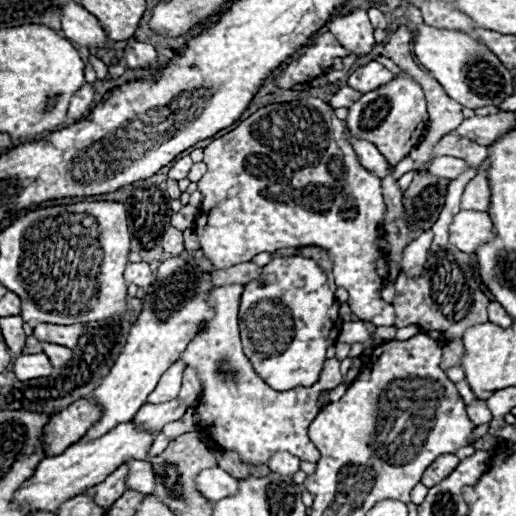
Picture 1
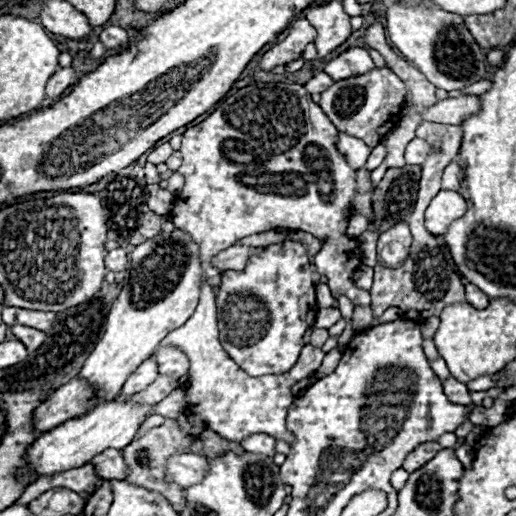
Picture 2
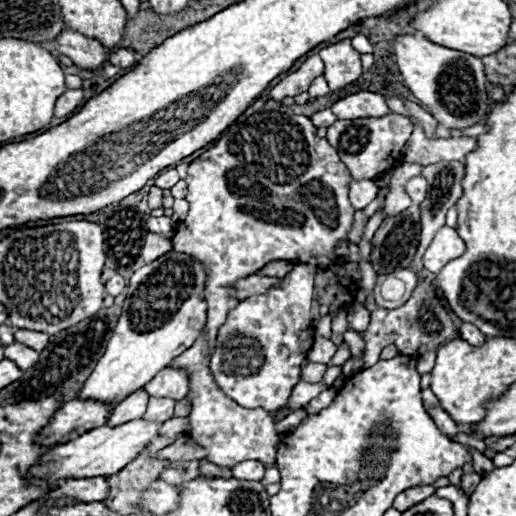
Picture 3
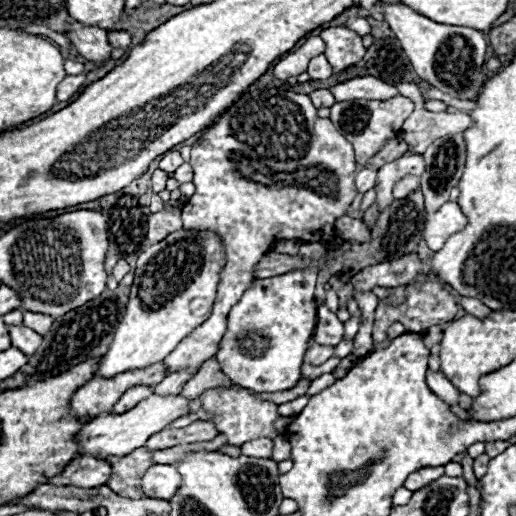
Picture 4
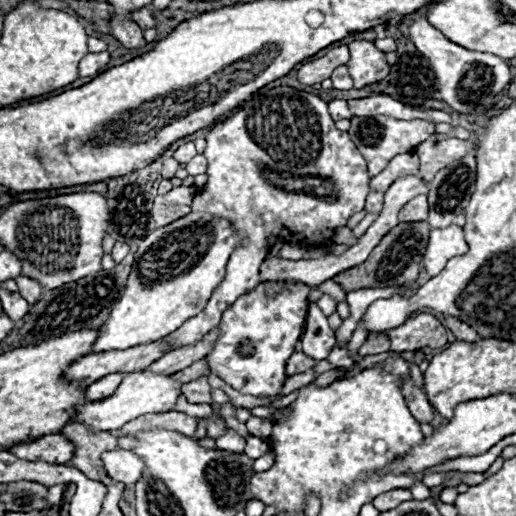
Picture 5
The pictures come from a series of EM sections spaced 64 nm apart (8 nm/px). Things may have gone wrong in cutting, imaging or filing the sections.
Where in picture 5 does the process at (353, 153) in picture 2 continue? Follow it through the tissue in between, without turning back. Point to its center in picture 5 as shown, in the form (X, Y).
(375, 201)

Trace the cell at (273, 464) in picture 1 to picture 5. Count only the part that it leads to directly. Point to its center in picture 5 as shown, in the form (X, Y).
(231, 442)

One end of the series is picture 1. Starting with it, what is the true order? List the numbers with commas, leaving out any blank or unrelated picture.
1, 2, 3, 4, 5

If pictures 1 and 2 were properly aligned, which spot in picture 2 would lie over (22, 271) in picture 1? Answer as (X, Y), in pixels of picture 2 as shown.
(1, 258)

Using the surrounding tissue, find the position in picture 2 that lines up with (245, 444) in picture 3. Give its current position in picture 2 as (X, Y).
(252, 413)

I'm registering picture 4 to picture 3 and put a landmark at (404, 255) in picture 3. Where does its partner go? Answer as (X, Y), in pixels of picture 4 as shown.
(409, 232)

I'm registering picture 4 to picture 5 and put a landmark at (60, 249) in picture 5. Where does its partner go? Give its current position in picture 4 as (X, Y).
(60, 275)

